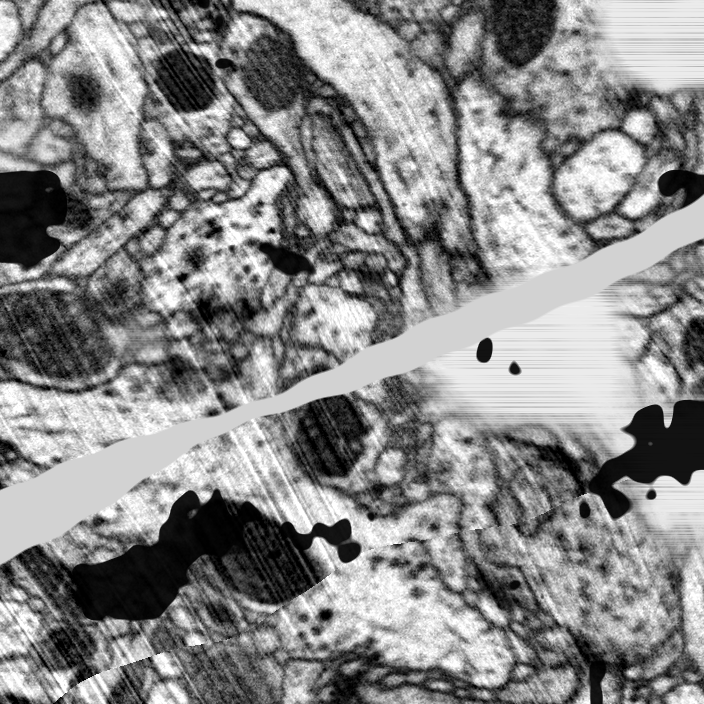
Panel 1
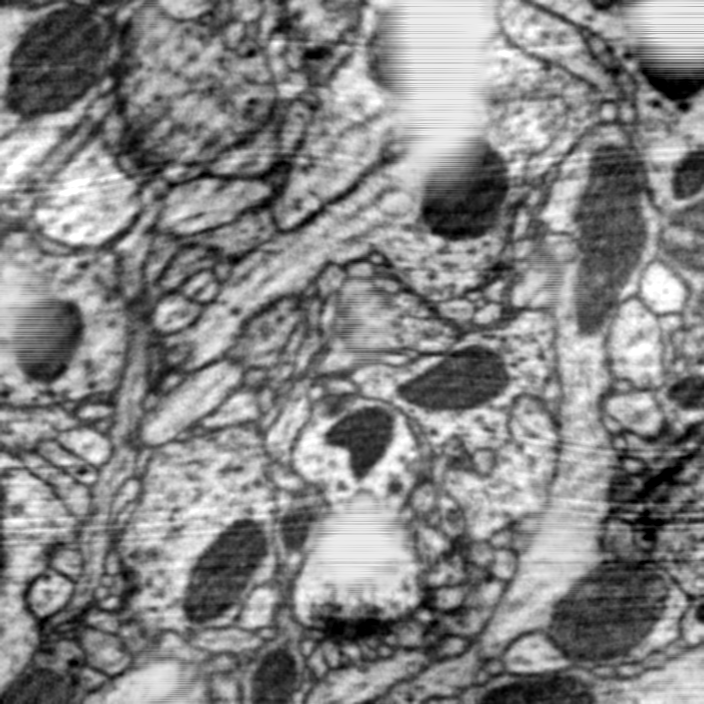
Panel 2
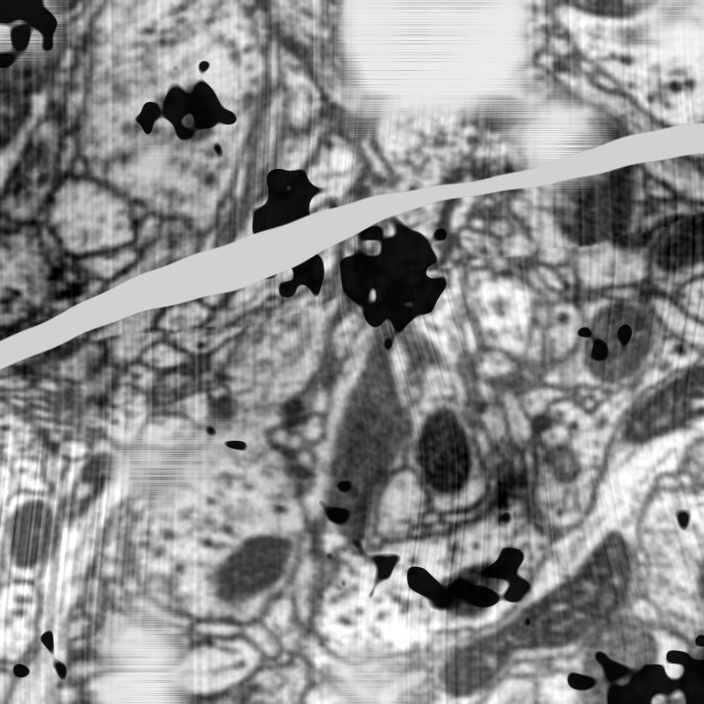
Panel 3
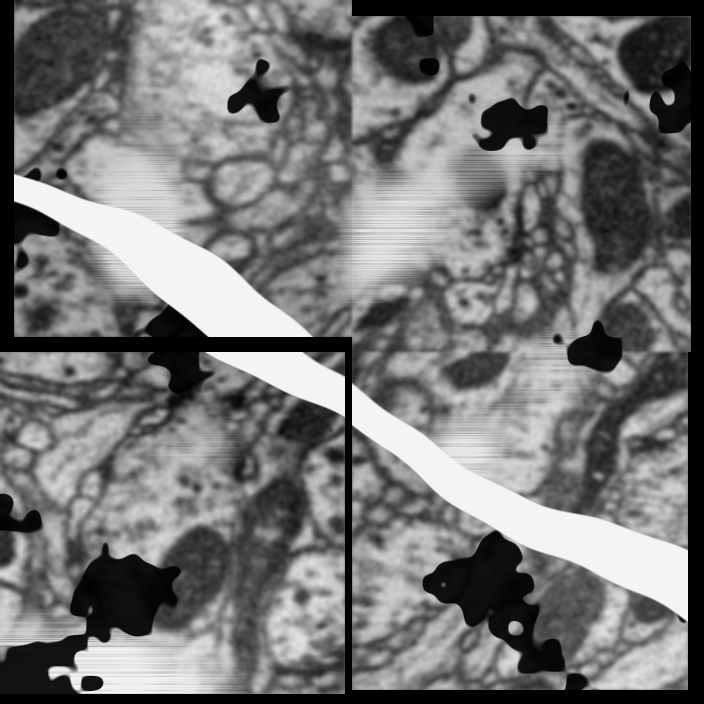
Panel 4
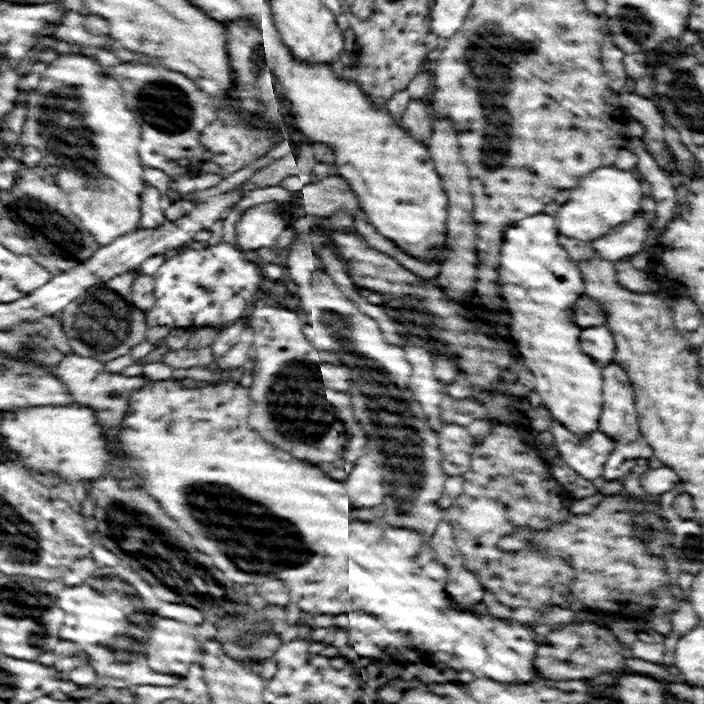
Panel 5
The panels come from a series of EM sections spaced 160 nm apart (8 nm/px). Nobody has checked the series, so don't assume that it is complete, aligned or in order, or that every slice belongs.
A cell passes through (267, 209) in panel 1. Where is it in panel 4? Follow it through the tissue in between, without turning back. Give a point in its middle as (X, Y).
(527, 301)

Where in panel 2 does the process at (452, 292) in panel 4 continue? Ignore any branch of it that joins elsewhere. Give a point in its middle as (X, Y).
(458, 312)

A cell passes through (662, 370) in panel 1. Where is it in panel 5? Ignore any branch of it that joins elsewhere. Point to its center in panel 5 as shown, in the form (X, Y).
(618, 419)

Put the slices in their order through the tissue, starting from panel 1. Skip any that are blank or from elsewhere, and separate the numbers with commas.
1, 5, 3, 4, 2

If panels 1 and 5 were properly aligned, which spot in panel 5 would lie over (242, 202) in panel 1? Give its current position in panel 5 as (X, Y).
(223, 239)

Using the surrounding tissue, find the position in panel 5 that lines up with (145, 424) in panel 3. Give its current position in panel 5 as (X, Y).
(593, 438)

